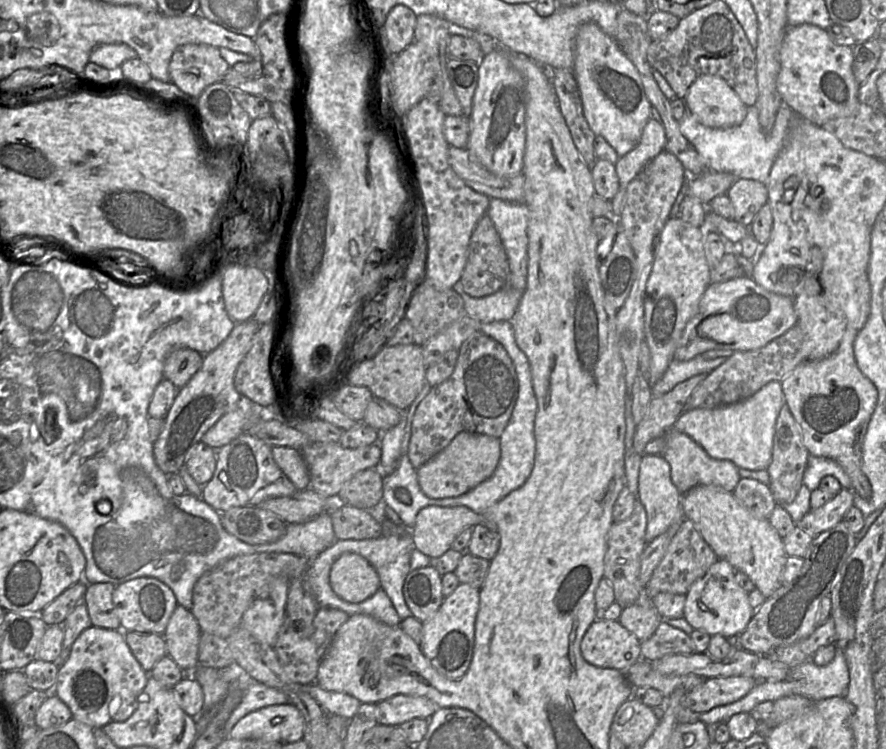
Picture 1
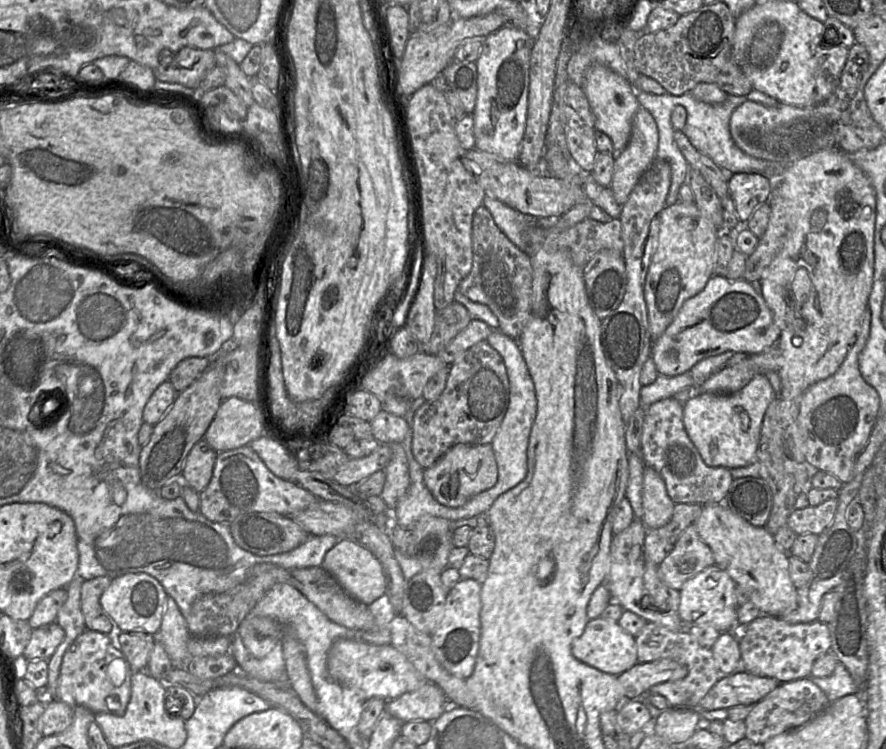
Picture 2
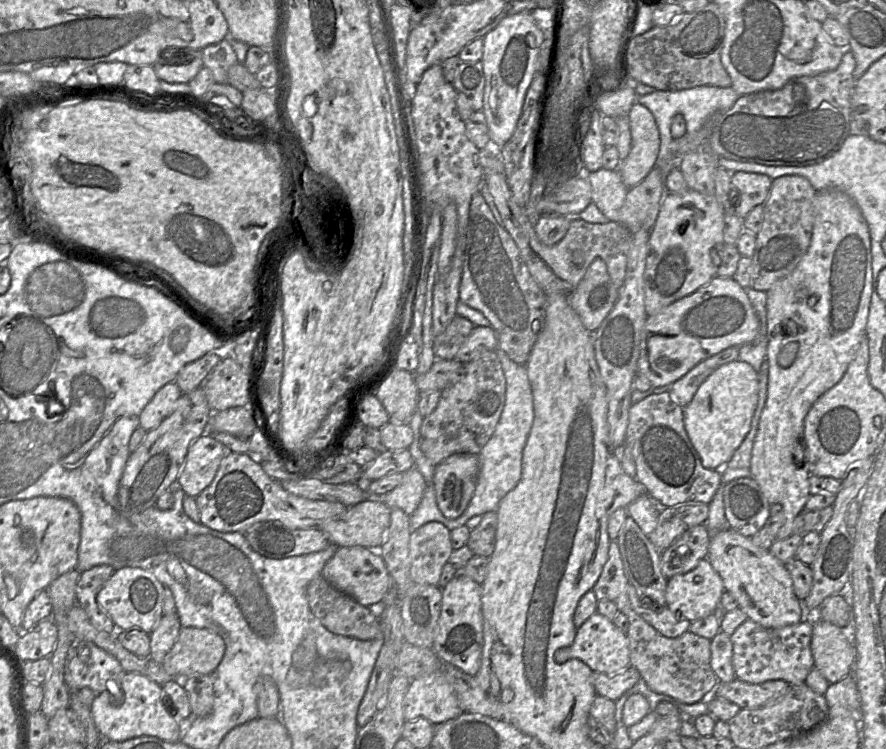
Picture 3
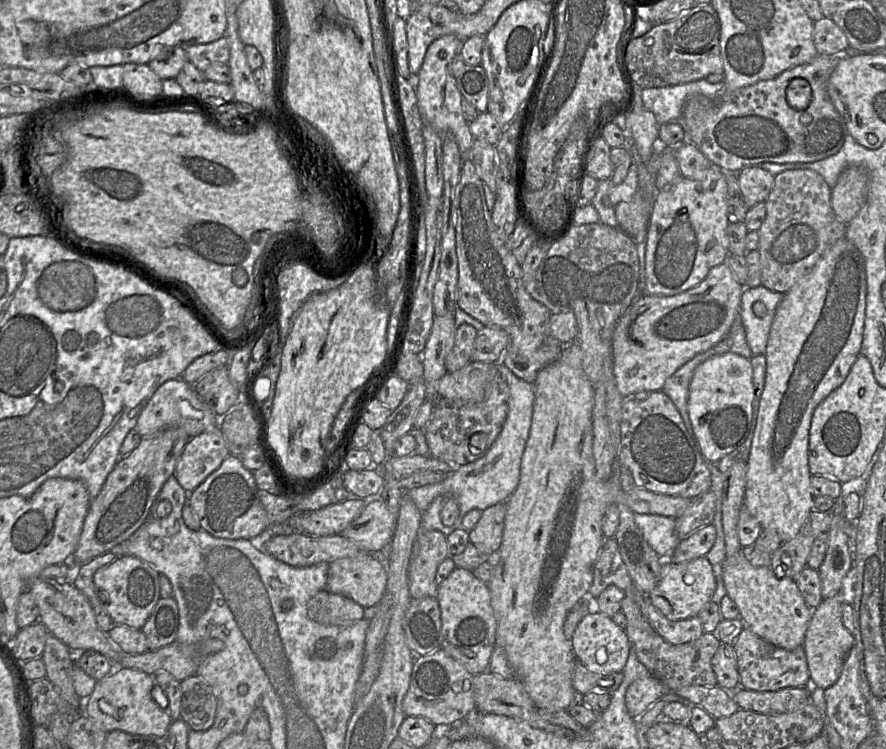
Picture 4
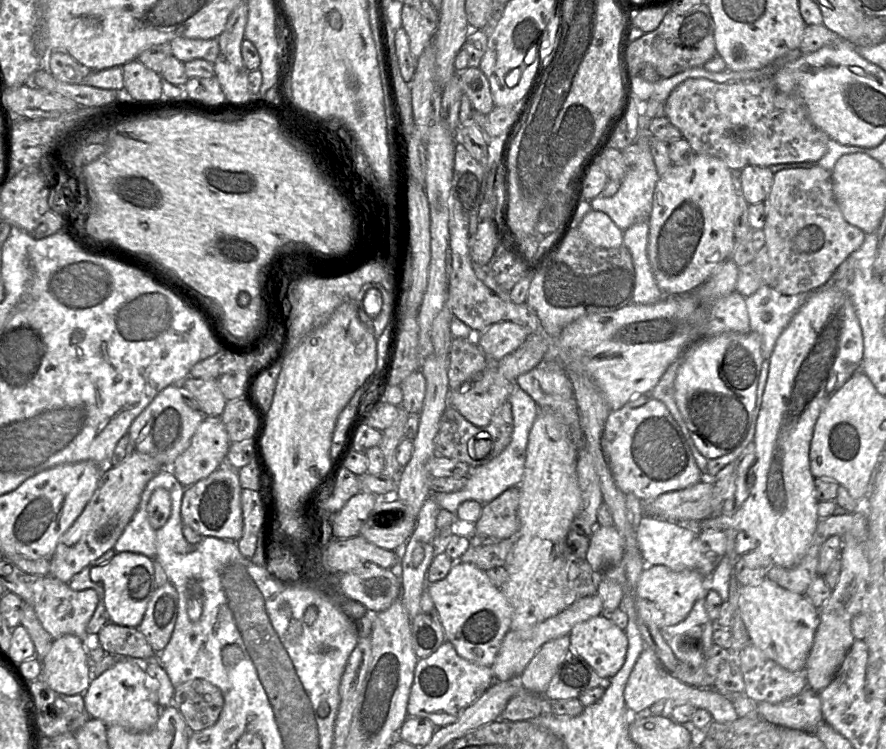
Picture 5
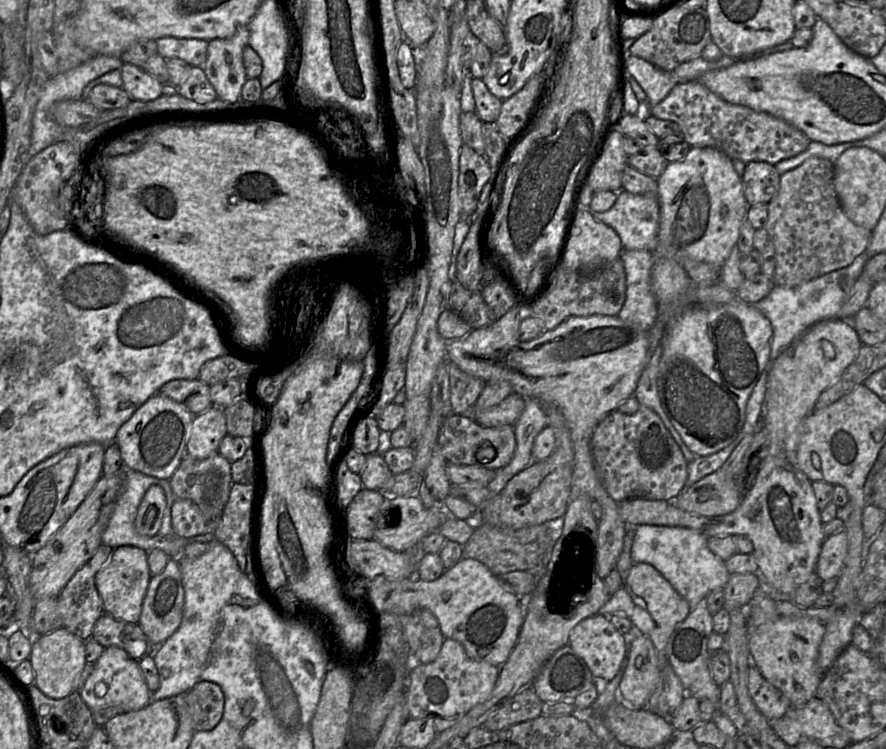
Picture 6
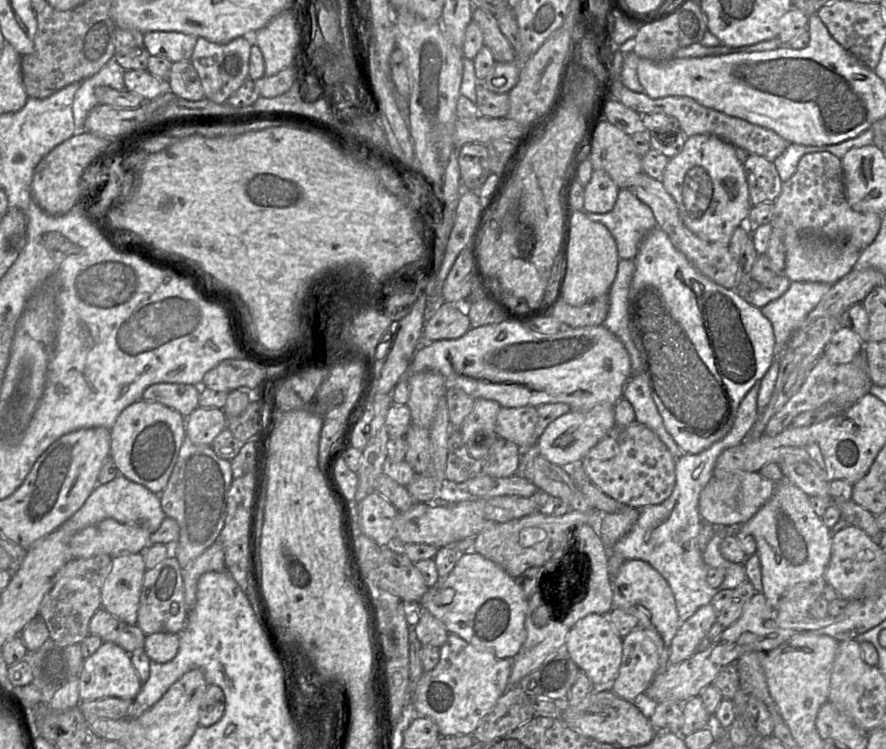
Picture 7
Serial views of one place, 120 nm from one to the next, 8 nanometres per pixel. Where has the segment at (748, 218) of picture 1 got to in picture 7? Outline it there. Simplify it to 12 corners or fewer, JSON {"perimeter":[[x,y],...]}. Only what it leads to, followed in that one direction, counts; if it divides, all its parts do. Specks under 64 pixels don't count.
{"perimeter":[[749,154],[743,166],[752,206],[774,202],[782,181],[774,163]]}

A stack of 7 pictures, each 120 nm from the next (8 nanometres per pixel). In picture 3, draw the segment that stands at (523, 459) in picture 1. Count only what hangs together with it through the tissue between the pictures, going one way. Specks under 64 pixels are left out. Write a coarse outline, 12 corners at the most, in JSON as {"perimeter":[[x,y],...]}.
{"perimeter":[[495,351],[505,405],[478,455],[477,485],[451,530],[496,511],[522,475],[534,420],[526,365]]}

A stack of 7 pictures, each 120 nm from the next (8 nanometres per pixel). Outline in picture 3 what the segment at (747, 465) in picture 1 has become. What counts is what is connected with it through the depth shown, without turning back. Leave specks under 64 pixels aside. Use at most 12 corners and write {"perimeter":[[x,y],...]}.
{"perimeter":[[713,371],[684,408],[705,468],[722,469],[751,428],[757,371]]}

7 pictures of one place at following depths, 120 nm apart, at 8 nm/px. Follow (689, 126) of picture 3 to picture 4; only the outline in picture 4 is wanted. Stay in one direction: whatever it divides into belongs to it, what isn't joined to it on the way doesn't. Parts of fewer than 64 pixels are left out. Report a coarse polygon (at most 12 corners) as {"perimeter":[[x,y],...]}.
{"perimeter":[[724,80],[645,88],[645,109],[660,126],[679,121],[689,97],[720,98]]}

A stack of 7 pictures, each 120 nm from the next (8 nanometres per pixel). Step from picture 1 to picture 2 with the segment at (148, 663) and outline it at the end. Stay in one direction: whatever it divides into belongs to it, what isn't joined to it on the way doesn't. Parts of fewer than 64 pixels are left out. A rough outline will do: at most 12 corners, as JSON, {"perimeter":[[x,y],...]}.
{"perimeter":[[124,631],[118,648],[136,671],[146,670],[156,635]]}

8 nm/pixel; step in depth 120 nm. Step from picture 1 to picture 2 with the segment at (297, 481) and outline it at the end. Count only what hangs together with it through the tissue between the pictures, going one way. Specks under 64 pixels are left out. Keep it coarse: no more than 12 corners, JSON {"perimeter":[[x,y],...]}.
{"perimeter":[[280,441],[249,446],[275,476],[296,482],[300,464]]}

